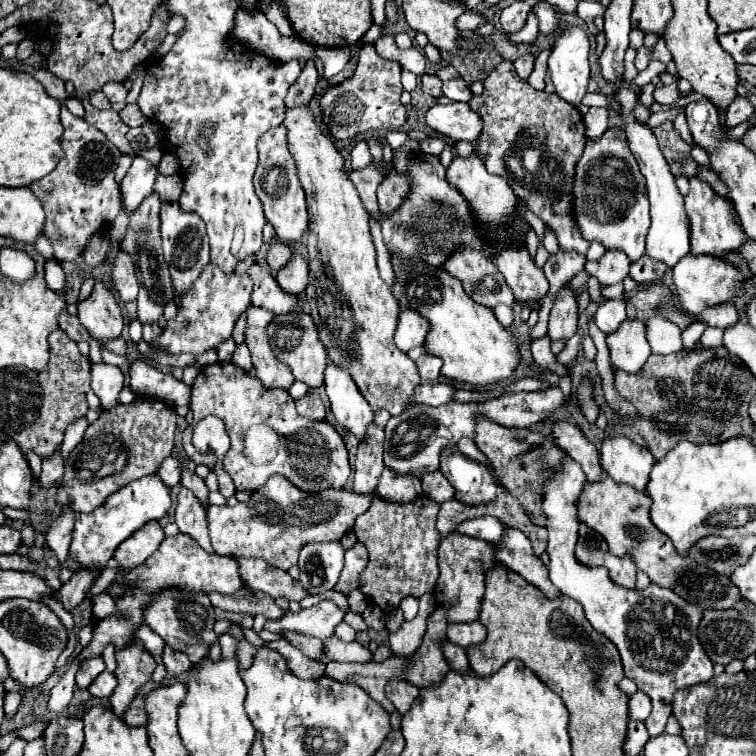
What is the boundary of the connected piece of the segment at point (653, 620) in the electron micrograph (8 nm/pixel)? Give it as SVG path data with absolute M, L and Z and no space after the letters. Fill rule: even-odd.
M566 457L560 467L542 485L542 513L546 517L548 531L548 577L552 585L566 597L576 599L584 607L584 615L590 625L606 635L620 651L624 675L632 679L640 691L644 691L652 701L652 713L644 721L648 733L660 735L668 717L672 715L670 701L674 693L682 687L696 683L706 683L714 677L712 661L698 641L698 623L702 621L704 609L686 603L680 595L658 585L648 589L624 589L614 585L606 575L604 567L584 567L574 557L574 547L578 541L578 511L576 499L582 493L586 477L580 465Z

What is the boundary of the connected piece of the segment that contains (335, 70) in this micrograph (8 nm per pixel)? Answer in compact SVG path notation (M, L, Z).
M318 47L316 55L324 63L322 79L330 79L338 75L344 69L344 65L350 61L350 51L352 51L350 47Z

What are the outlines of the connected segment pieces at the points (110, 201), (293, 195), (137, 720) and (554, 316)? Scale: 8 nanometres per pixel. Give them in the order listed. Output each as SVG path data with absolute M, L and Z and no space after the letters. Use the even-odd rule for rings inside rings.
M62 105L62 127L64 133L60 143L64 157L50 175L30 185L46 211L46 237L60 263L80 257L90 235L106 223L112 223L120 213L120 191L114 181L114 169L120 159L118 147L114 147L102 131L88 125L84 119L74 117L66 105Z
M284 125L272 127L258 139L258 155L260 155L260 159L258 159L258 169L254 173L254 189L262 203L266 221L274 227L278 241L288 243L288 245L298 243L304 237L304 233L308 231L308 209L306 209L304 189L296 175L294 159L288 151Z
M138 695L138 697L132 699L132 703L130 703L130 707L126 709L126 713L124 713L122 719L124 719L126 725L132 725L132 727L146 723L146 715L144 715L144 697L142 697L142 695Z
M566 283L556 293L548 321L548 335L550 339L570 339L576 333L576 327L578 327L576 295L574 289Z

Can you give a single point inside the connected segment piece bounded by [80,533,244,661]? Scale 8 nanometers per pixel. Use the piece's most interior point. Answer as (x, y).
(179, 562)

